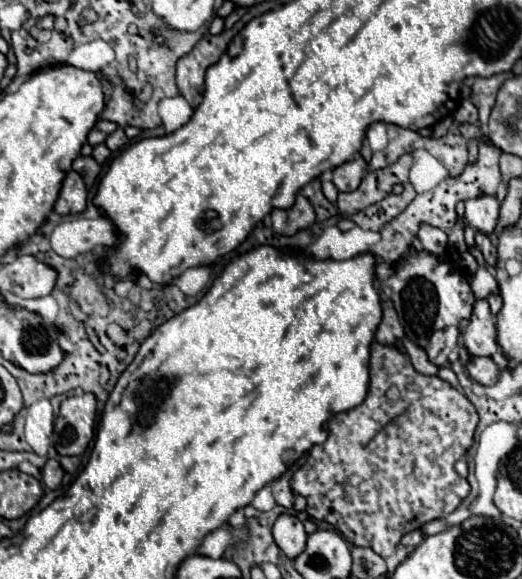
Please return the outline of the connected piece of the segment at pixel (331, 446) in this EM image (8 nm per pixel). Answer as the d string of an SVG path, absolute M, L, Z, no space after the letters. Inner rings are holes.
M373 340L367 398L357 408L331 418L327 442L309 450L307 462L293 474L291 488L295 494L307 498L307 514L311 518L329 522L355 546L367 546L387 558L395 552L403 534L419 530L425 522L451 514L469 494L467 480L461 478L453 466L473 444L477 422L477 410L455 386L439 376L419 374L407 352ZM395 390L399 396L397 400L389 396L389 392Z

